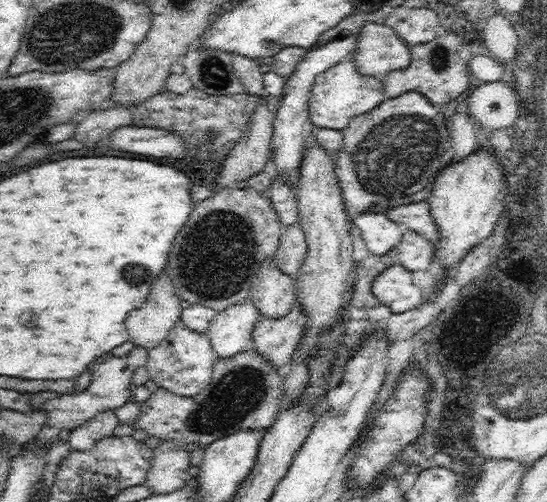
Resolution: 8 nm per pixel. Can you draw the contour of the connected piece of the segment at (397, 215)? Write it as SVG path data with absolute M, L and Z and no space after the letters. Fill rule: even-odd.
M427 200L392 207L387 210L386 215L393 222L403 222L405 226L408 226L409 231L424 236L430 243L433 243L434 247L437 246L438 228L431 216L430 204Z

